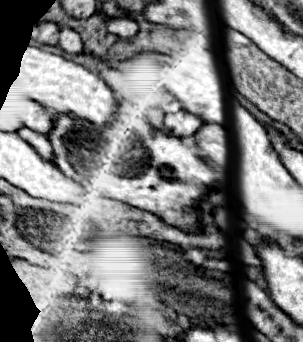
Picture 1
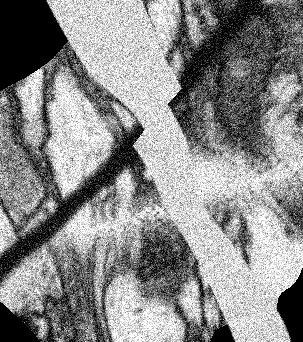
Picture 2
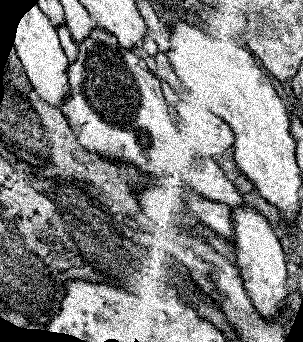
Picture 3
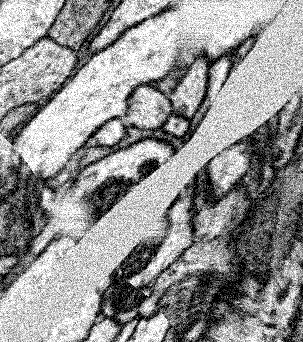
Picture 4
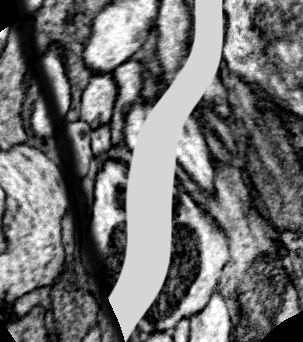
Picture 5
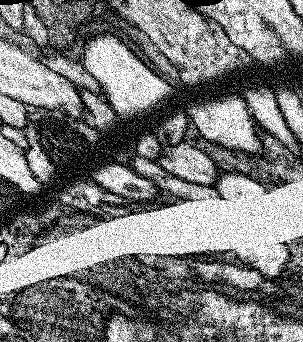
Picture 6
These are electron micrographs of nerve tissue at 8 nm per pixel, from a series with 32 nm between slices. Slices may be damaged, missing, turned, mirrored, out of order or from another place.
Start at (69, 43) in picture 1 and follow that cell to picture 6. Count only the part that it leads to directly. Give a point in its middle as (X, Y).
(32, 23)

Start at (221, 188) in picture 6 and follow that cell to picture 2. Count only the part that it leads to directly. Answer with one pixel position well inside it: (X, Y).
(163, 14)

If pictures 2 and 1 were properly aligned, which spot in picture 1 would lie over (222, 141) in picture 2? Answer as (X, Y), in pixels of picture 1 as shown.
(129, 222)

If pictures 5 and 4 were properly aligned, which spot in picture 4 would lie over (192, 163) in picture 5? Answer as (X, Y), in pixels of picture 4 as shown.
(212, 187)

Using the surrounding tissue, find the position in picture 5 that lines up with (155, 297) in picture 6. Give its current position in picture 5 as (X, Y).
(250, 120)

